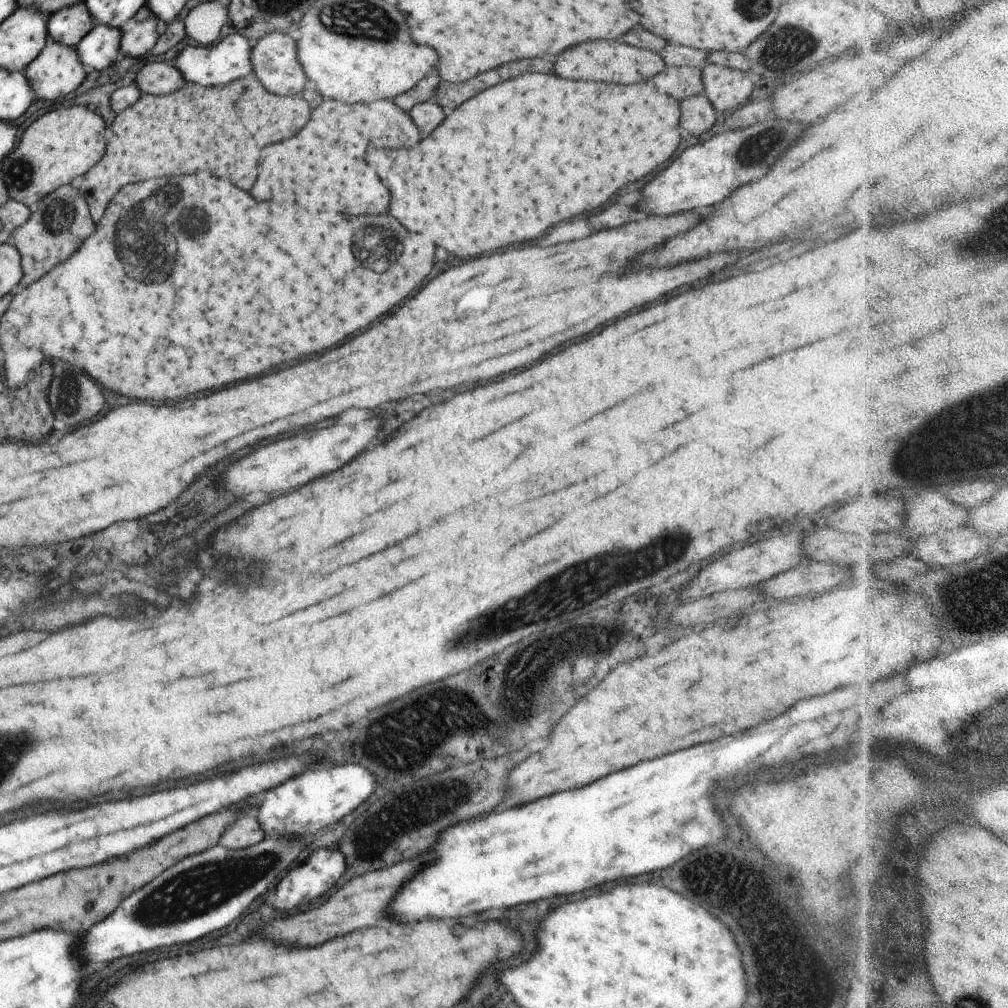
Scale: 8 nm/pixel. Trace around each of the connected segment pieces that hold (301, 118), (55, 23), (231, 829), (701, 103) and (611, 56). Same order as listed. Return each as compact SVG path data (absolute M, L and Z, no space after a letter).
M254 73L232 81L226 86L204 88L204 86L186 84L184 88L180 88L178 92L168 94L168 96L141 96L136 104L132 104L130 108L126 108L124 112L120 112L116 116L116 120L108 132L108 146L104 156L88 174L80 177L76 182L76 187L80 196L83 196L87 202L95 223L100 222L112 196L122 186L126 186L130 182L138 182L138 180L180 176L180 174L188 174L188 172L212 172L212 176L224 174L224 178L228 178L232 184L236 184L238 188L248 192L256 180L256 160L260 156L260 148L268 148L268 144L272 144L272 140L284 140L284 136L296 134L298 130L302 130L306 126L308 120L310 120L310 106L302 96L273 95L264 88Z
M84 1L61 8L48 16L50 38L75 47L93 27L94 20Z
M240 816L222 833L219 844L235 851L254 846L265 838L257 818Z
M702 92L680 102L680 126L692 136L704 136L716 122L716 109Z
M596 40L596 42L584 42L584 44L578 44L576 48L564 50L558 56L558 60L554 64L554 70L556 70L558 76L572 78L572 80L582 80L582 76L584 76L584 80L634 84L634 82L642 82L642 80L652 78L658 72L662 72L664 62L652 50L628 46L628 44L616 42L616 40Z

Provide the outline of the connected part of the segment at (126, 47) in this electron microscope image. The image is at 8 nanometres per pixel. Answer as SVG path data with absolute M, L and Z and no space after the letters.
M146 4L139 11L121 25L122 56L142 56L152 50L158 38L164 34L159 18Z

